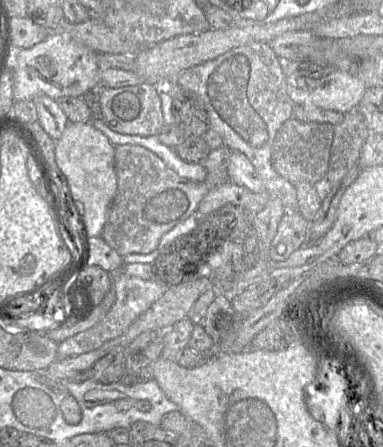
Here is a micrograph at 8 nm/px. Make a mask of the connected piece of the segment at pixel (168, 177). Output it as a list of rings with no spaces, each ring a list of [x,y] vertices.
[[[140,145],[115,146],[114,165],[117,192],[101,237],[122,257],[154,251],[166,232],[196,214],[201,199],[211,189],[230,182],[227,172],[208,172],[203,182],[181,177],[155,153]]]

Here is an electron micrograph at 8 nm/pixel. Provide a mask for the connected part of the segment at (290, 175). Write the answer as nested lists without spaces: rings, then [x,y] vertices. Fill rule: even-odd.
[[[293,117],[285,122],[276,134],[272,146],[271,163],[275,171],[293,185],[300,182],[316,184],[327,173],[333,139],[333,125],[302,122]]]

